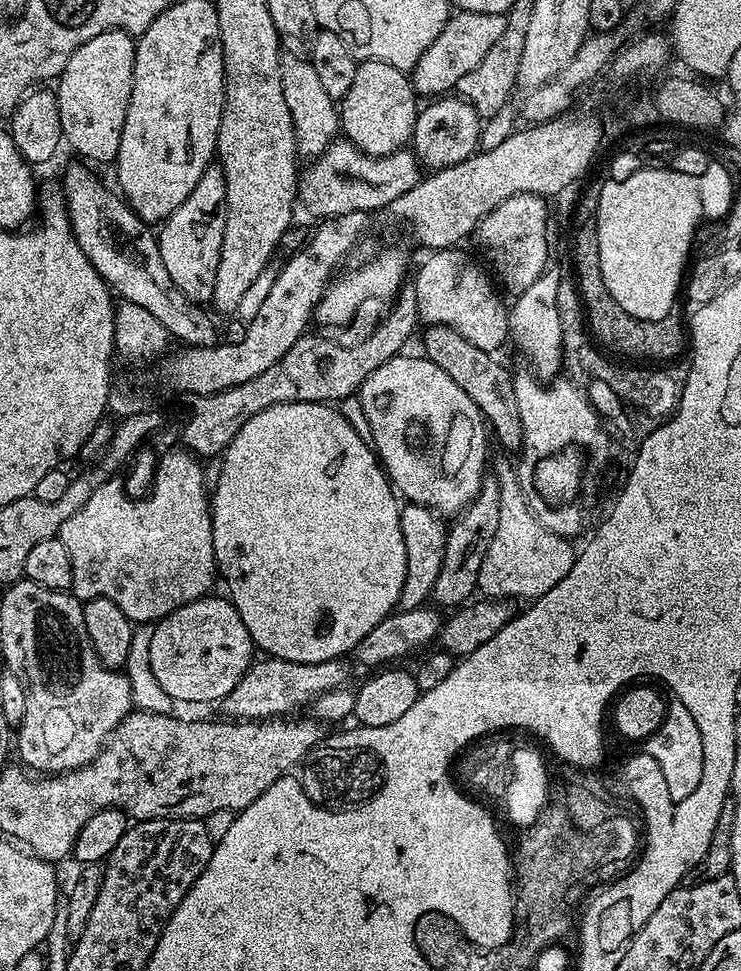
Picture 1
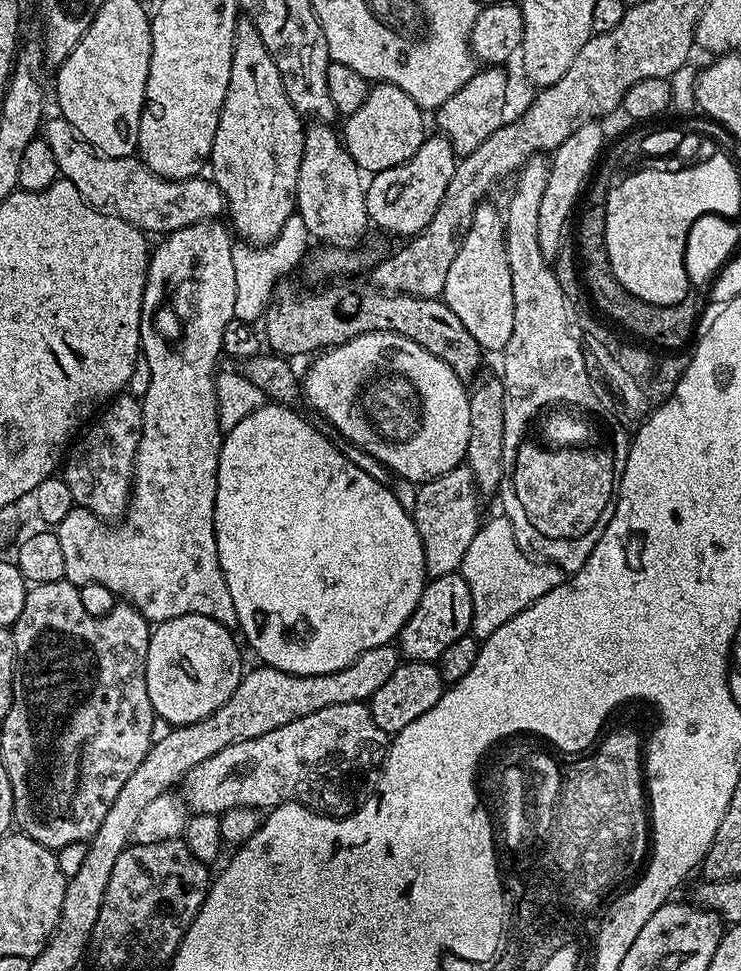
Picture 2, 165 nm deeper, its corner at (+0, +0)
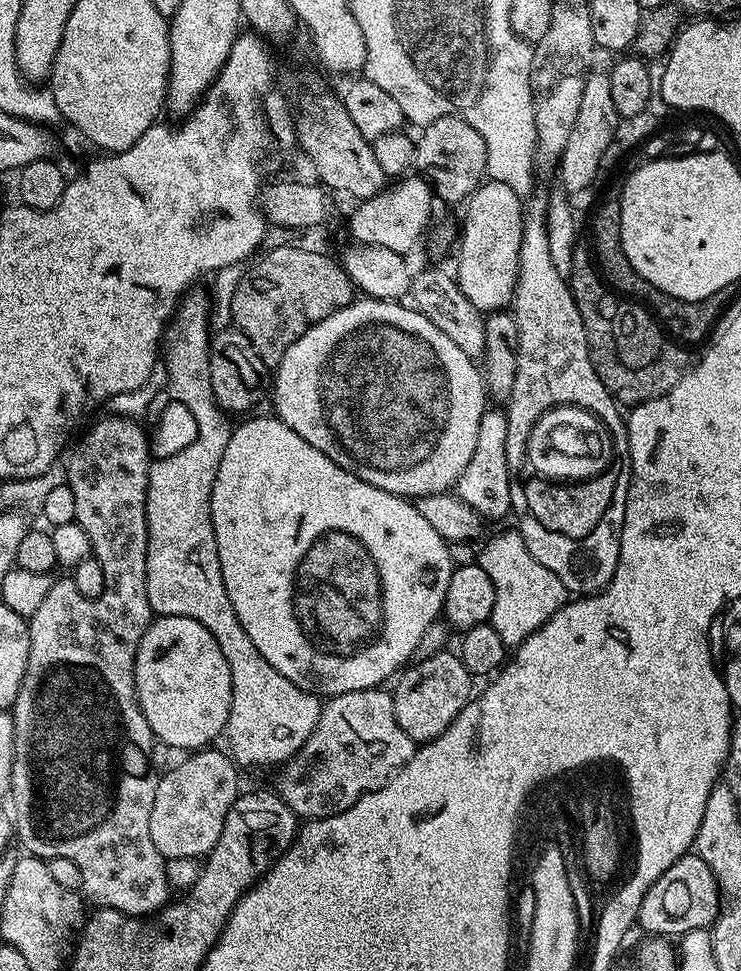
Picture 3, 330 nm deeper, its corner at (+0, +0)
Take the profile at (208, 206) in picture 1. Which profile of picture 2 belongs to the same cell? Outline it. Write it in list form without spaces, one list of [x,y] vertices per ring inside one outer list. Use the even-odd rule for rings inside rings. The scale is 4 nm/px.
[[[203,220],[194,226],[186,226],[177,232],[167,233],[160,245],[151,249],[148,257],[148,277],[144,283],[144,301],[140,311],[140,351],[143,363],[150,366],[150,386],[140,400],[142,406],[142,430],[135,458],[132,459],[132,499],[128,501],[128,510],[119,522],[101,520],[93,512],[74,506],[54,531],[58,543],[62,545],[62,559],[66,562],[64,579],[74,585],[101,584],[106,586],[117,598],[123,598],[133,608],[145,616],[150,622],[159,622],[178,618],[186,614],[202,614],[212,616],[214,622],[235,629],[238,625],[238,614],[234,610],[234,598],[230,598],[230,590],[226,586],[226,578],[222,566],[218,562],[218,546],[214,530],[214,510],[216,509],[216,483],[218,482],[218,458],[220,457],[220,441],[222,433],[218,426],[218,410],[216,409],[216,359],[222,356],[222,330],[235,317],[235,270],[231,257],[234,236],[227,227],[223,228],[220,220]]]

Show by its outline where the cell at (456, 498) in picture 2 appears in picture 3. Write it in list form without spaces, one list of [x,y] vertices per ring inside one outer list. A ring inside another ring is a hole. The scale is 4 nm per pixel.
[[[485,409],[482,422],[479,423],[478,440],[475,442],[474,454],[456,480],[454,494],[477,513],[490,520],[511,513],[511,473],[506,458],[507,418],[500,409]]]

